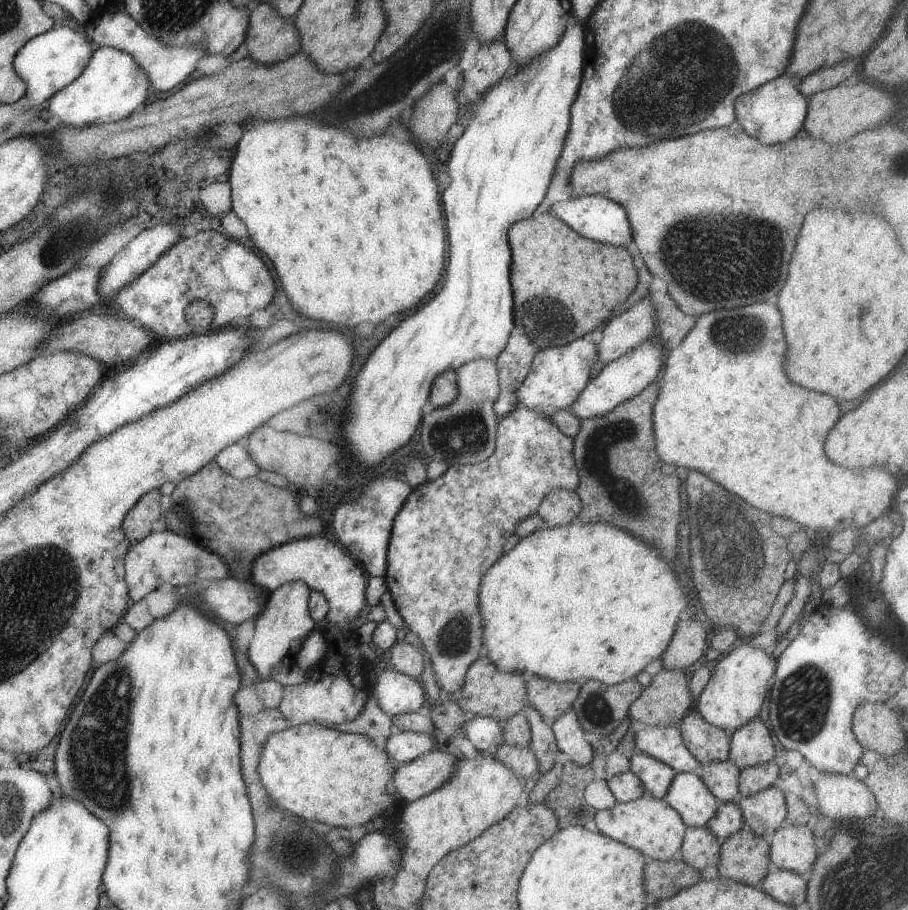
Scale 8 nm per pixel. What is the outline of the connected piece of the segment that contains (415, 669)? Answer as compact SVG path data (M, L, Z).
M395 641L390 646L390 660L387 665L393 670L402 672L411 678L418 680L424 667L424 651L418 650L407 641Z

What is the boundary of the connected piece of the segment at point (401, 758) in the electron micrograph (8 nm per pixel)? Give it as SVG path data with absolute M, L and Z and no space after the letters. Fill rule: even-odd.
M393 731L386 738L385 752L395 762L409 762L434 748L433 732Z

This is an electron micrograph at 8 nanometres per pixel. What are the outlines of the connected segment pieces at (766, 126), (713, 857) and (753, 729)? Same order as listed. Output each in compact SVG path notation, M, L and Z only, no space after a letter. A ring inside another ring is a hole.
M781 74L734 100L735 125L761 144L784 144L801 133L807 104L791 75Z
M686 827L679 850L679 857L698 871L716 866L720 859L719 840L703 827Z
M759 718L735 729L730 735L728 759L739 769L766 763L775 756L775 748L769 730Z

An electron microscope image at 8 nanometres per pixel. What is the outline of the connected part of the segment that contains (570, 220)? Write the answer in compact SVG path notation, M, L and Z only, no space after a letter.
M585 195L555 201L550 206L550 213L561 219L577 234L599 241L606 245L625 247L631 240L631 229L625 211L612 200L599 195Z

